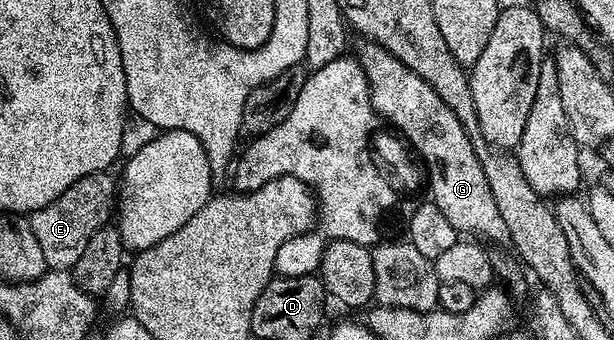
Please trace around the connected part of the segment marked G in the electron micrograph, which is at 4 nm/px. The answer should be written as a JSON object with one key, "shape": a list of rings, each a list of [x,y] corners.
{"shape":[[[364,42],[358,59],[368,79],[372,107],[416,149],[428,174],[427,191],[431,203],[442,210],[458,234],[467,234],[493,245],[507,245],[510,231],[498,212],[486,174],[482,174],[482,162],[478,162],[472,140],[454,110],[442,102],[430,82],[398,62],[398,58],[394,58],[394,54],[387,52],[381,44]]]}

